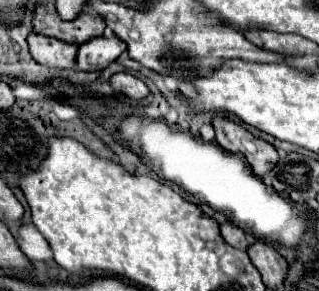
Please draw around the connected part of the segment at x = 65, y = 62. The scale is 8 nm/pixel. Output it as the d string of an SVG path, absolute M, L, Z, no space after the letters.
M29 34L27 38L31 56L49 68L71 68L77 58L77 44L69 44L57 38L47 38L39 34Z

